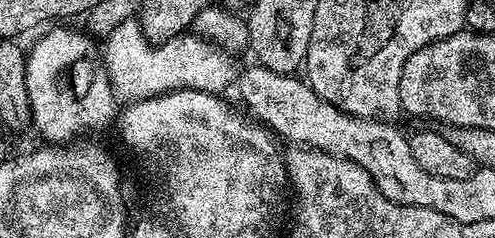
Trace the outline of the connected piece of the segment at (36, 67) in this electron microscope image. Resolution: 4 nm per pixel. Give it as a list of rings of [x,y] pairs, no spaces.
[[[64,26],[49,27],[49,32],[26,52],[26,94],[30,94],[31,127],[37,128],[52,146],[67,145],[83,137],[80,136],[83,132],[106,127],[115,118],[118,105],[97,41],[87,31],[60,27]]]

